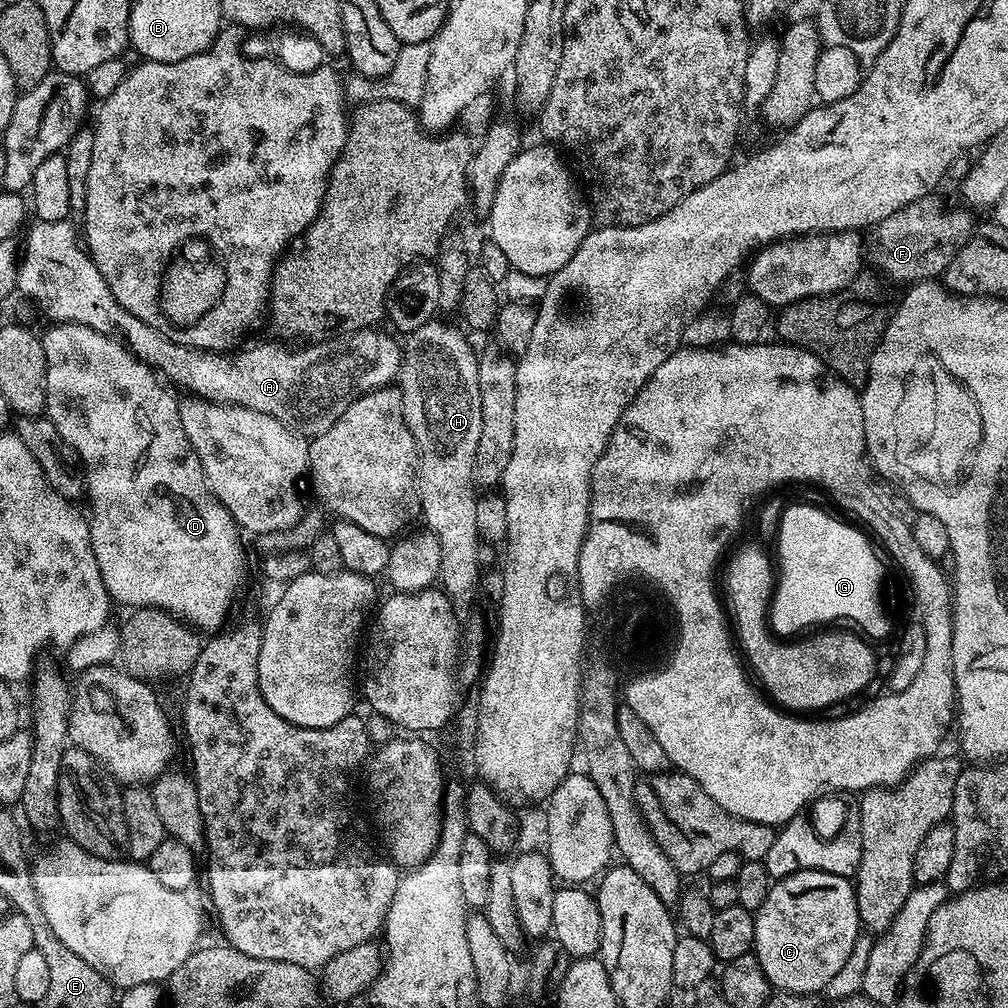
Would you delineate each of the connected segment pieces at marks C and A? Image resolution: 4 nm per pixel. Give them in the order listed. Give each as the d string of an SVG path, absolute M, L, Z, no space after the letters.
M809 868L775 881L754 915L754 955L768 983L781 992L823 993L826 982L846 966L846 958L850 958L850 950L862 934L853 881Z
M71 219L62 222L36 222L33 228L27 229L28 237L22 240L22 251L16 266L16 286L19 295L29 296L46 315L49 321L58 324L81 324L90 330L98 330L98 334L106 334L111 340L118 340L129 352L144 361L149 368L155 370L165 381L173 380L185 393L199 396L202 400L213 400L219 404L238 404L254 408L264 414L278 418L287 428L295 428L305 437L311 438L322 434L334 424L358 396L364 396L375 388L391 385L399 377L402 363L402 348L395 335L387 336L379 332L379 327L359 328L351 334L340 334L337 340L320 338L308 342L305 348L289 348L287 343L279 347L259 347L259 351L242 356L235 363L216 359L210 355L200 355L196 348L188 348L172 341L167 334L154 326L142 322L142 318L134 318L130 310L126 310L110 294L110 286L106 286L106 278L94 266L88 255L77 225Z

